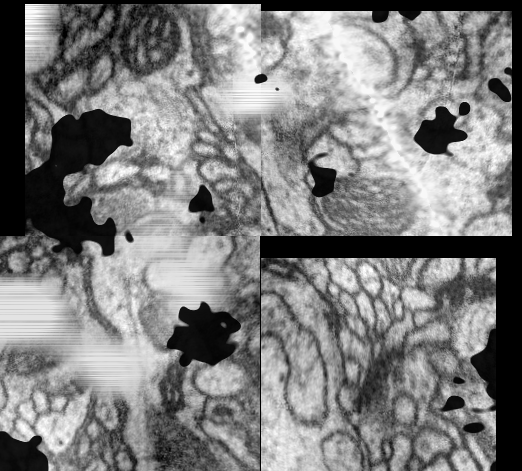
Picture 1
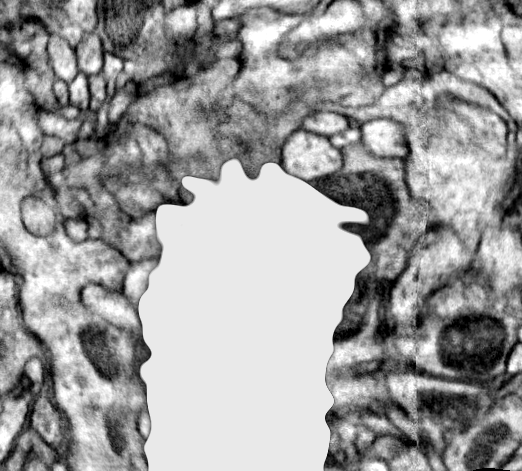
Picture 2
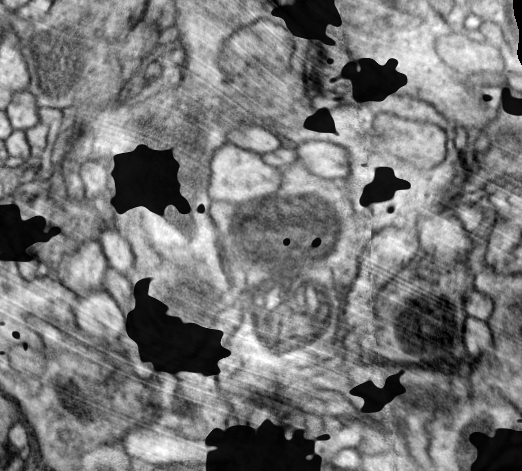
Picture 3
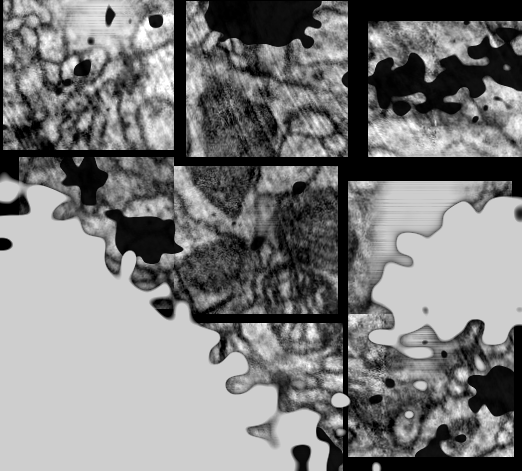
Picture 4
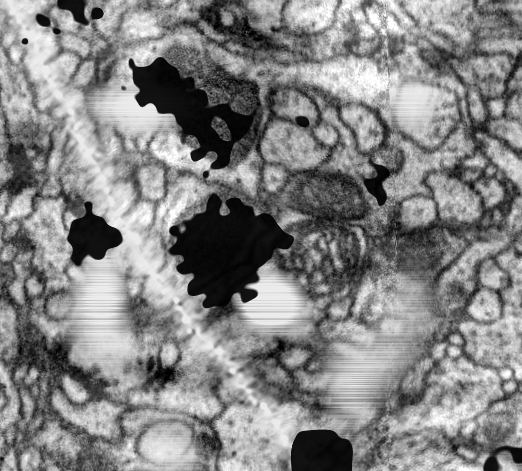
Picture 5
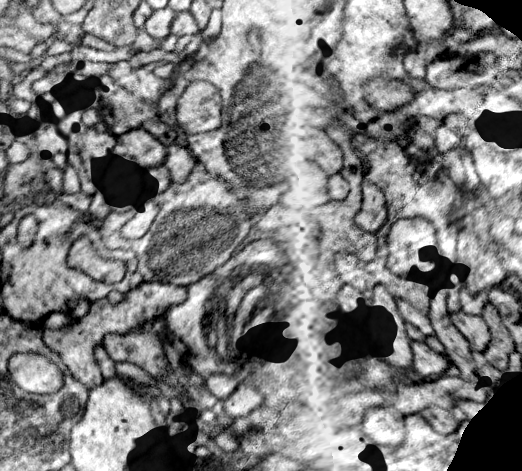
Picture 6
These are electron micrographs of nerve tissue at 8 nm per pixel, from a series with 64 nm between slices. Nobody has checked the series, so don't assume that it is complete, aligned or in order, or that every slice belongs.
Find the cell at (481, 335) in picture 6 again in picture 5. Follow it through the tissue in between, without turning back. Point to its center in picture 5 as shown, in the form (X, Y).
(514, 134)

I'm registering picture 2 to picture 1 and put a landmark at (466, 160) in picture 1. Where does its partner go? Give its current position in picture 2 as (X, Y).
(464, 166)

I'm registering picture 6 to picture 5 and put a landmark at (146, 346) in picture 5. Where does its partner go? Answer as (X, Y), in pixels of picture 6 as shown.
(73, 278)

